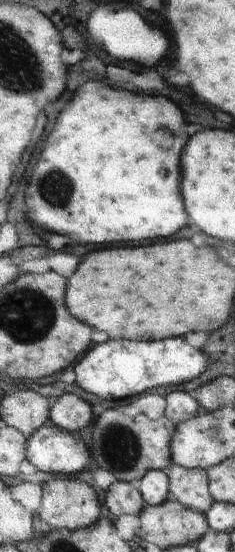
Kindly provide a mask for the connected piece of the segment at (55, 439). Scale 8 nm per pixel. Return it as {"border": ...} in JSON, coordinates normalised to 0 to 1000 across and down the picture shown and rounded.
{"border":[[[200,766],[115,793],[115,832],[162,853],[247,857],[247,861],[323,861],[383,835],[383,817],[357,797],[362,793],[332,788],[332,783],[298,784],[255,772]]]}

